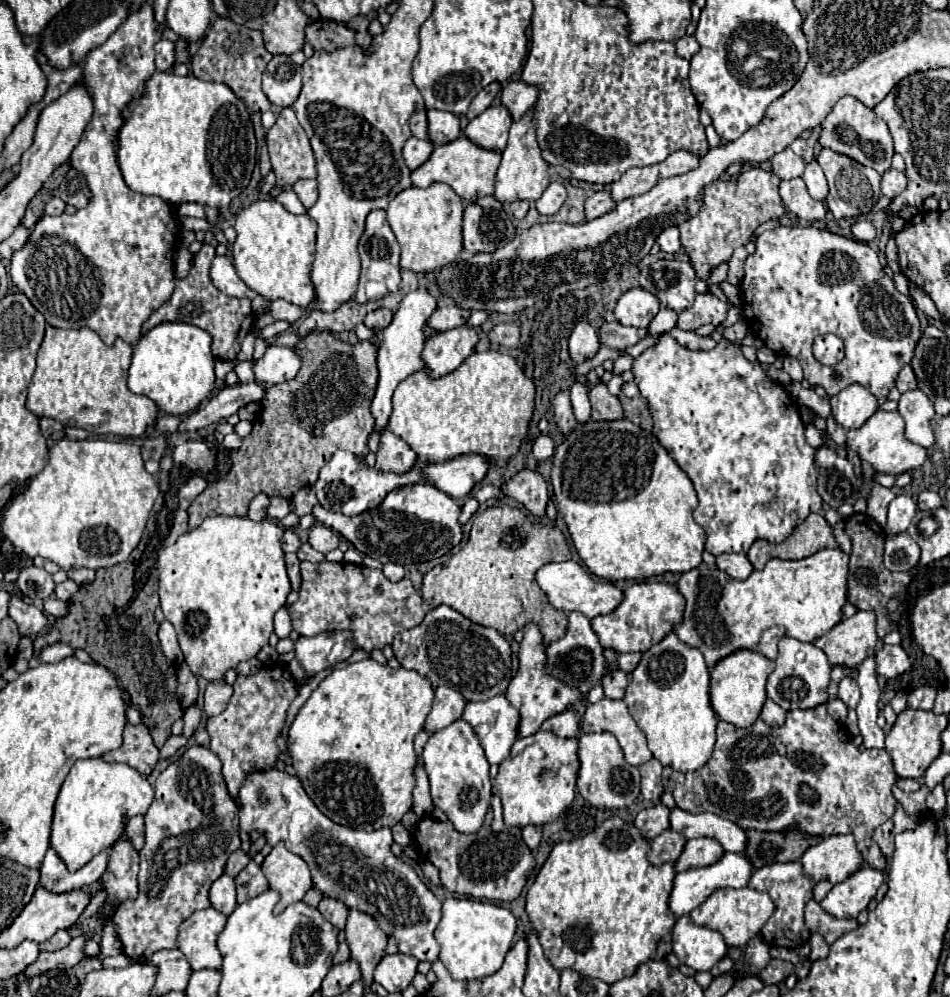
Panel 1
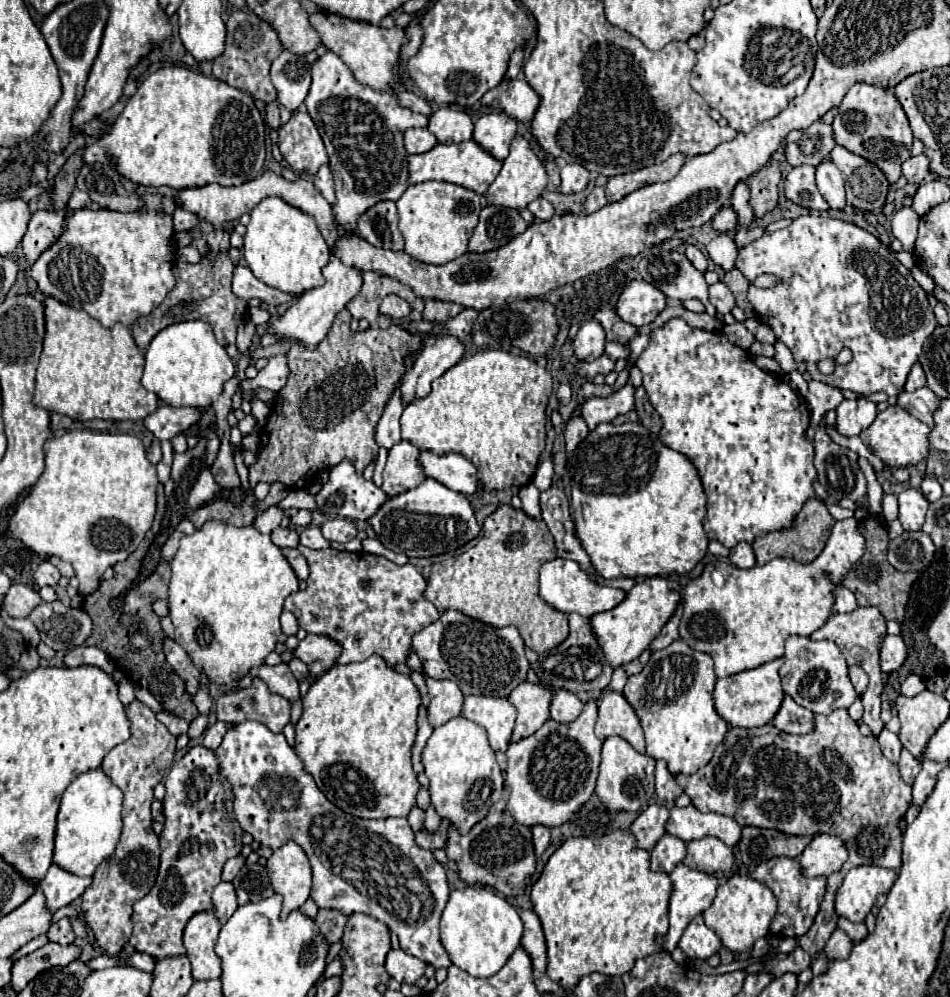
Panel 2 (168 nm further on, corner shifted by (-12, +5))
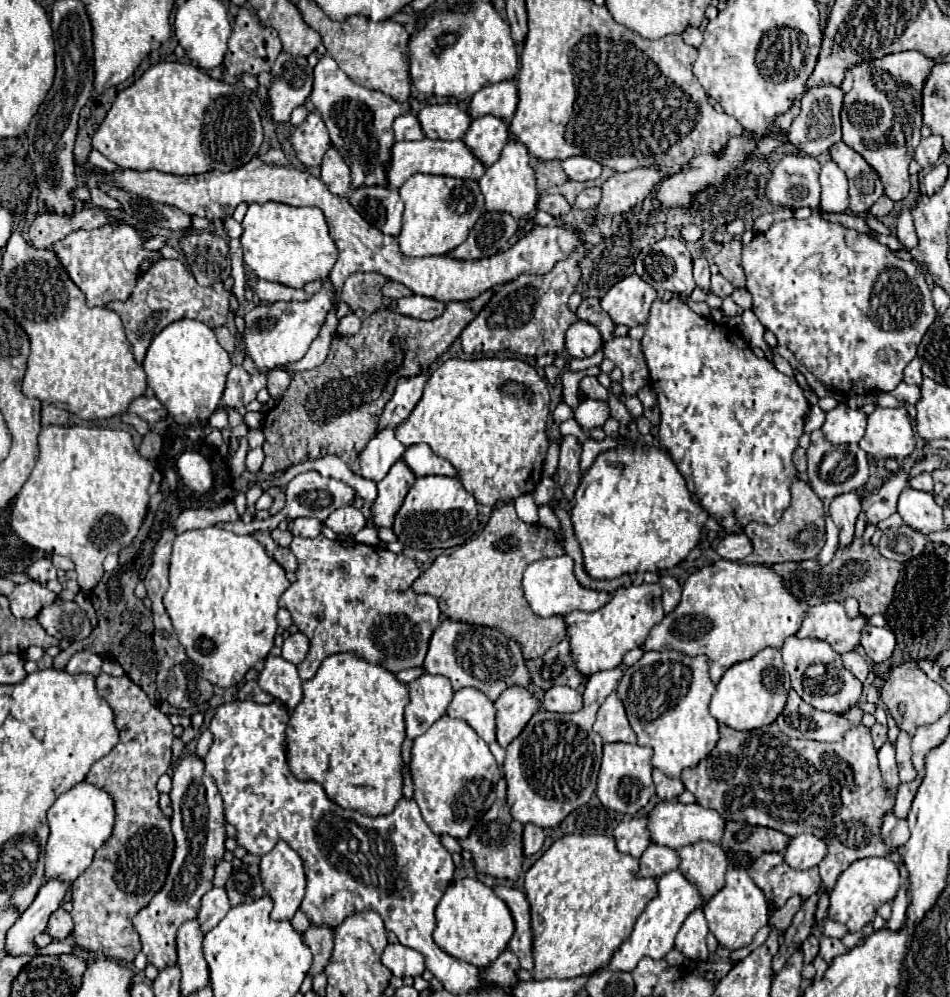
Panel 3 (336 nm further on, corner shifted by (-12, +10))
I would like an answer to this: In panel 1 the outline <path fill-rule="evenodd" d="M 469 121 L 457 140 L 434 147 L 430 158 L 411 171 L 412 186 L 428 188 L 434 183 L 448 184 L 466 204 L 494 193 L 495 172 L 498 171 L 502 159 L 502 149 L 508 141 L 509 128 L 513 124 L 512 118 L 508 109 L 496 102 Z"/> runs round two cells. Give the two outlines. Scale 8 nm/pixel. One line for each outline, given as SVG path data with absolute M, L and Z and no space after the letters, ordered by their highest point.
M501 103L490 105L482 114L469 120L463 136L474 142L479 148L502 152L506 147L510 125L513 124L510 113Z
M461 134L457 140L449 142L449 144L434 147L430 158L424 164L418 165L418 168L415 168L414 171L411 171L412 186L428 188L434 183L448 184L460 198L464 199L466 204L473 203L477 198L483 198L483 196L494 193L495 172L498 171L501 159L500 152L479 148L474 142Z

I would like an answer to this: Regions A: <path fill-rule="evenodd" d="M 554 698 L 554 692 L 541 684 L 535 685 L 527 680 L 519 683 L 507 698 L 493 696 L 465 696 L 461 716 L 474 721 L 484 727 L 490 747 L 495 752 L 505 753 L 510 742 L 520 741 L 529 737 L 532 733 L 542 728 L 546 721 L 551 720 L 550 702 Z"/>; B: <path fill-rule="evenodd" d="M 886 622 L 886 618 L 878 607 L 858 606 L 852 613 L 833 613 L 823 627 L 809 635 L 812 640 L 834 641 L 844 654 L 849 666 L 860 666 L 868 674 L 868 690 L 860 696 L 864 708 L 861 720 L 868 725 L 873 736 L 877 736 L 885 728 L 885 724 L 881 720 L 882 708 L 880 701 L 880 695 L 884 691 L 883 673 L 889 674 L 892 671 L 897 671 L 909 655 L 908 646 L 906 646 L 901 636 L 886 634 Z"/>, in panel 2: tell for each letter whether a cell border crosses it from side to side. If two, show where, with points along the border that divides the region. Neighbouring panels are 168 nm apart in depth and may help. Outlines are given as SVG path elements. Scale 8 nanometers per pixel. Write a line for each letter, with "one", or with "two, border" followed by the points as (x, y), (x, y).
A: two, border (507, 698), (516, 711), (514, 726), (510, 736), (511, 741)
B: two, border (886, 634), (878, 648), (879, 665), (883, 672)

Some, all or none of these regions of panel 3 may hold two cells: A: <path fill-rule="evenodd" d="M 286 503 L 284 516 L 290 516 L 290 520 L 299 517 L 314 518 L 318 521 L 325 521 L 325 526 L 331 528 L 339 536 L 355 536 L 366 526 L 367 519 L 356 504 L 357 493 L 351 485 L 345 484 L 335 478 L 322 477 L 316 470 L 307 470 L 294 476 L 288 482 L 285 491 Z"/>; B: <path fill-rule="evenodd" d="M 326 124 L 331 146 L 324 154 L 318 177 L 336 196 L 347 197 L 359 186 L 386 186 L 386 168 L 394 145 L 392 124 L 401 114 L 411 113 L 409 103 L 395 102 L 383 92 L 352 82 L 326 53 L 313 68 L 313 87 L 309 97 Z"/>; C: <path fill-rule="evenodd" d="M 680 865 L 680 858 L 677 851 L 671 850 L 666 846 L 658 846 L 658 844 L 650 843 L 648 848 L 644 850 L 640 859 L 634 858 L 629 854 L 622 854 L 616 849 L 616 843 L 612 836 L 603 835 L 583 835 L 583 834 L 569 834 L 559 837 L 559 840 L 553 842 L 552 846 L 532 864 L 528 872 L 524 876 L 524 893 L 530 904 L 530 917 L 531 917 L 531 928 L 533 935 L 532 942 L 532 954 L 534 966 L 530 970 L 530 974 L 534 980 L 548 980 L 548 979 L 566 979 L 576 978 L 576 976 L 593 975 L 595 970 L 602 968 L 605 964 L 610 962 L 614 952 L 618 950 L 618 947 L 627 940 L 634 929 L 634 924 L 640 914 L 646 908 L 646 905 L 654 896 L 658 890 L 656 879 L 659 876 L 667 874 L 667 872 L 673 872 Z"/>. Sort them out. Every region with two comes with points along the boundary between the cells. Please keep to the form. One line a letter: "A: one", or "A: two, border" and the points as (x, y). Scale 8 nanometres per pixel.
A: two, border (355, 503), (338, 507), (325, 521)
B: two, border (331, 145), (337, 149), (349, 167), (350, 185), (352, 188)
C: two, border (639, 859), (637, 870), (634, 874), (637, 877), (652, 876), (655, 879)

